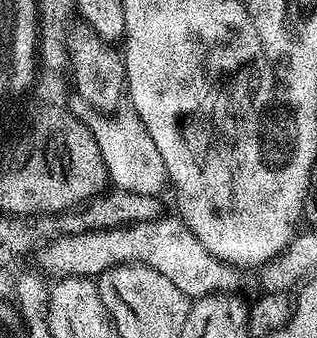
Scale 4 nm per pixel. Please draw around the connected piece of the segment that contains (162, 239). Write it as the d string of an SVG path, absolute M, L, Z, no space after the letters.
M162 216L154 222L134 222L115 230L71 234L38 250L35 261L36 269L53 280L96 279L117 266L146 266L171 280L171 284L191 300L207 298L210 294L237 294L245 282L241 275L244 273L238 267L211 256L211 252L207 252L207 248L177 216Z

